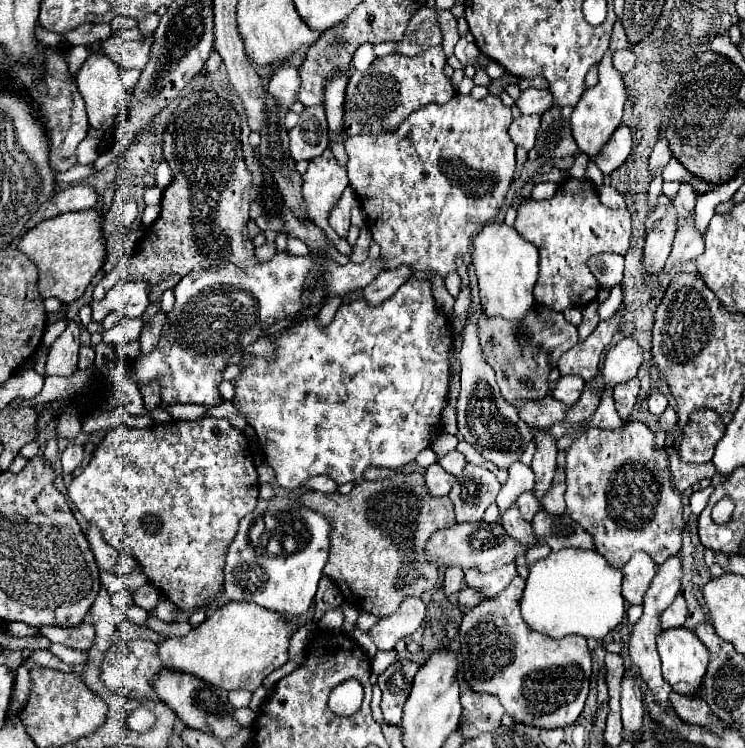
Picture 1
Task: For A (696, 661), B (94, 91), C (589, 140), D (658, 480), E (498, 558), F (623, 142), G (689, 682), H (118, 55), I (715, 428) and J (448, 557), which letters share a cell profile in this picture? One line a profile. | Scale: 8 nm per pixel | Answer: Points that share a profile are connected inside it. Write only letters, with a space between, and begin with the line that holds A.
A G
B
C
D
E J
F
H
I

